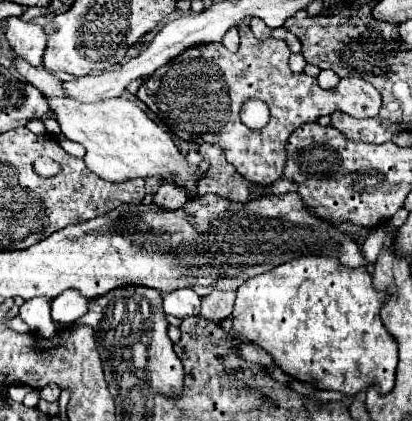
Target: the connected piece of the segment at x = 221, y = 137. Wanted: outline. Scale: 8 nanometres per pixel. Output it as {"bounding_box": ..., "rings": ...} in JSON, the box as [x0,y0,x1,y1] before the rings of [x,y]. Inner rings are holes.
{"bounding_box":[136,22,380,186],"rings":[[[246,22],[240,24],[238,52],[228,52],[222,44],[192,46],[144,80],[136,96],[180,140],[218,144],[226,160],[246,180],[270,186],[284,172],[286,144],[298,126],[334,112],[372,118],[380,110],[380,92],[362,78],[342,78],[334,90],[322,90],[318,78],[290,70],[288,58],[292,52],[286,42],[274,38],[258,40]],[[250,98],[260,98],[270,106],[270,122],[264,130],[250,130],[238,118],[242,104]]]}

